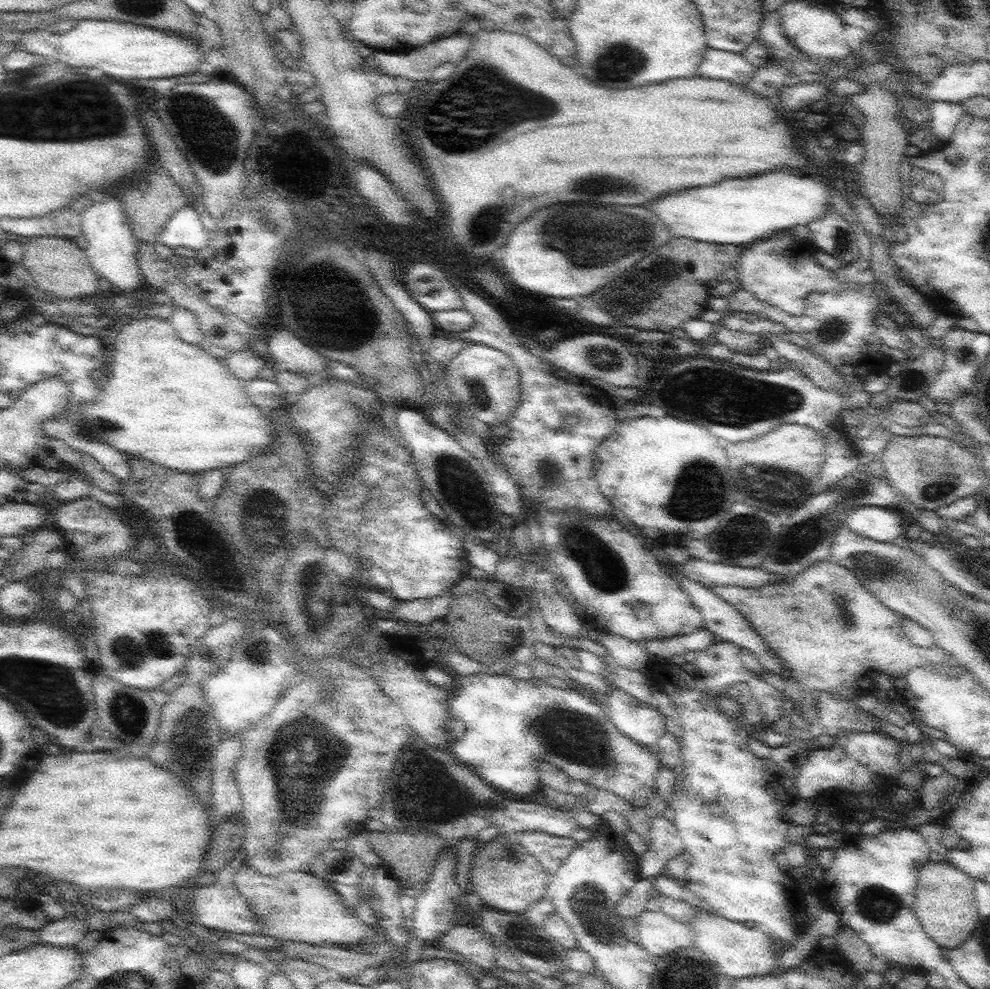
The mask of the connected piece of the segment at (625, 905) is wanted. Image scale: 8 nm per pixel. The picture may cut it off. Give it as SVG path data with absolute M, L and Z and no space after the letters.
M637 880L635 886L631 888L631 892L627 892L627 896L623 896L615 908L615 916L619 920L637 920L637 916L641 912L645 912L645 906L647 902L653 898L655 894L655 888L651 884L651 880Z

